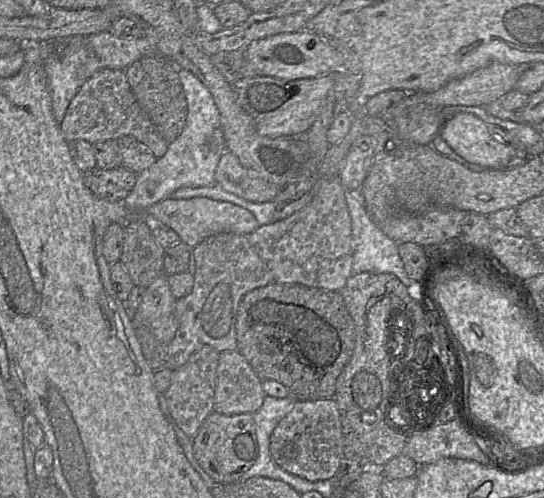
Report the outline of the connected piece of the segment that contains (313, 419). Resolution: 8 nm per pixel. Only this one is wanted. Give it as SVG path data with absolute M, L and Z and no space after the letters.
M334 398L297 401L270 437L272 459L284 471L308 481L333 480L344 450L339 410Z

